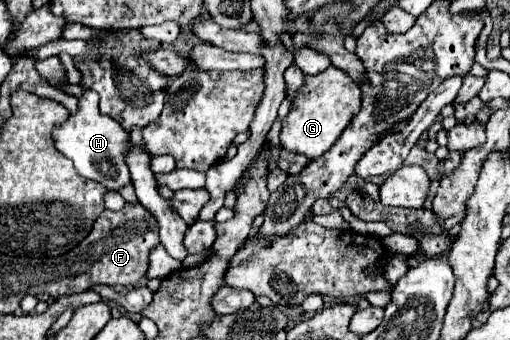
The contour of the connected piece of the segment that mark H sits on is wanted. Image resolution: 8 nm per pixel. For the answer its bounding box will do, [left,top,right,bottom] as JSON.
[52,91,128,191]

